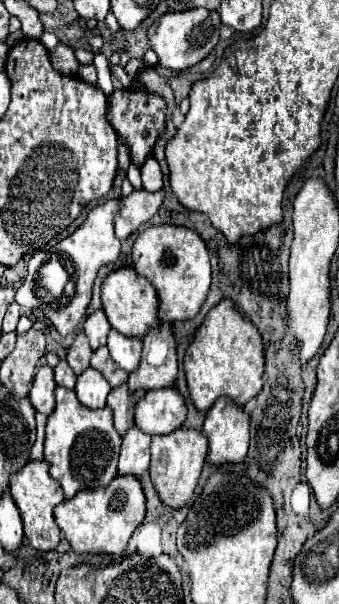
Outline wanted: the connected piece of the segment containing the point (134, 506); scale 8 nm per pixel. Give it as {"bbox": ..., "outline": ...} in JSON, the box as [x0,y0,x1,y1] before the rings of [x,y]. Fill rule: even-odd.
{"bbox":[54,476,146,554],"outline":[[[116,476],[106,490],[82,490],[70,500],[64,500],[54,508],[54,518],[70,542],[70,546],[84,554],[122,554],[132,532],[140,526],[146,514],[146,496],[140,478]]]}

